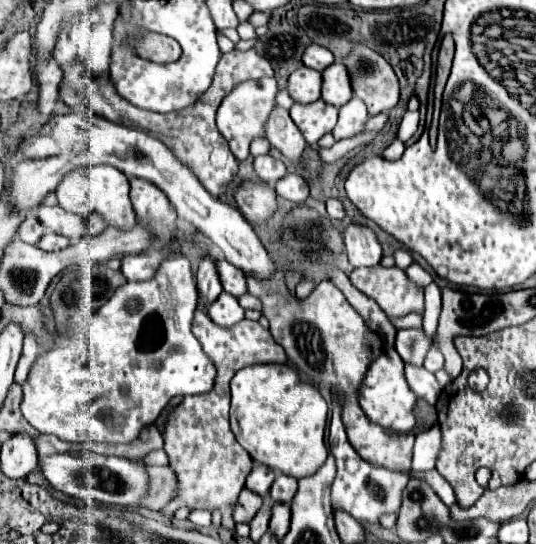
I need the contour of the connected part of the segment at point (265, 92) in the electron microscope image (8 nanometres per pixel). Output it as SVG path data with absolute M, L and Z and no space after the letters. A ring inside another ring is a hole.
M262 78L262 80L246 80L238 84L220 104L218 114L216 114L216 126L218 132L226 138L230 152L238 158L244 160L248 156L250 142L254 138L264 138L266 136L266 120L270 112L276 106L276 80L274 78Z

